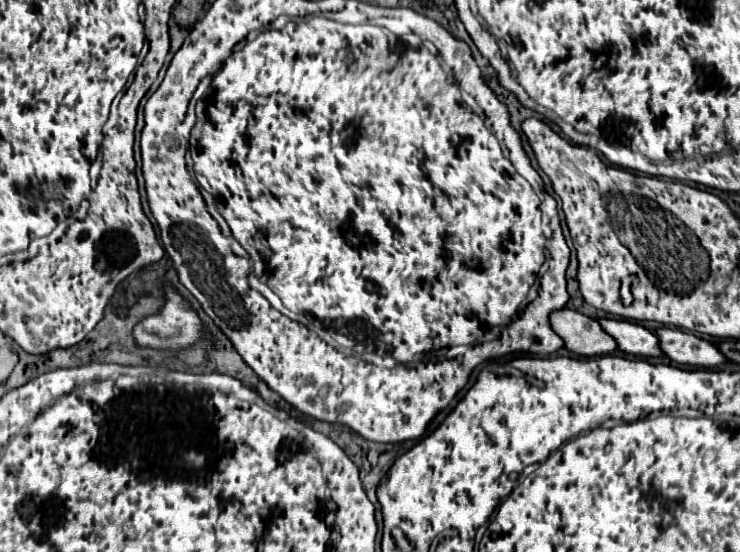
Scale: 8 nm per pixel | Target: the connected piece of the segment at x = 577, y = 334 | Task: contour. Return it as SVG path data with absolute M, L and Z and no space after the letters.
M560 309L550 317L552 329L564 339L564 347L580 357L608 355L618 349L612 335L608 335L596 319L590 319L572 309Z

